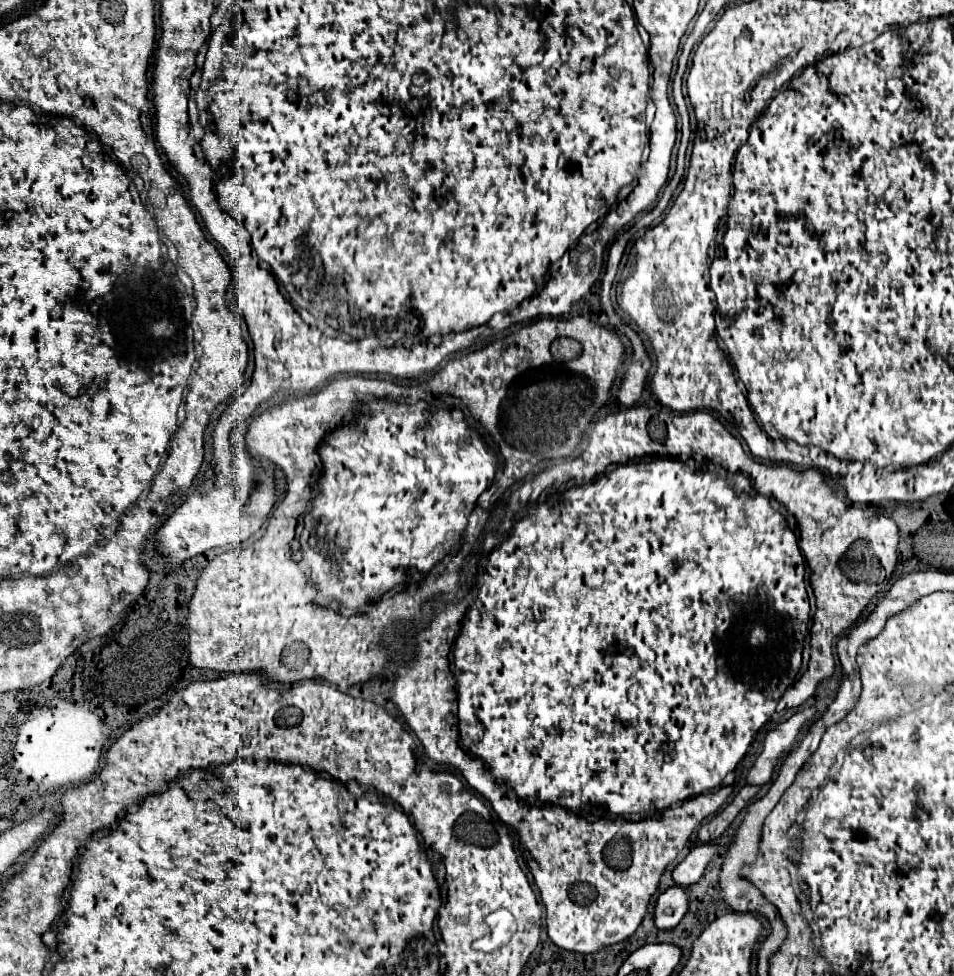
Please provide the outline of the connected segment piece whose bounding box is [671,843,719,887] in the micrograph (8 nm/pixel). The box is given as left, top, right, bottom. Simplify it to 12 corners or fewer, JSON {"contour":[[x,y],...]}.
{"contour":[[697,845],[673,869],[675,885],[697,883],[717,845]]}

